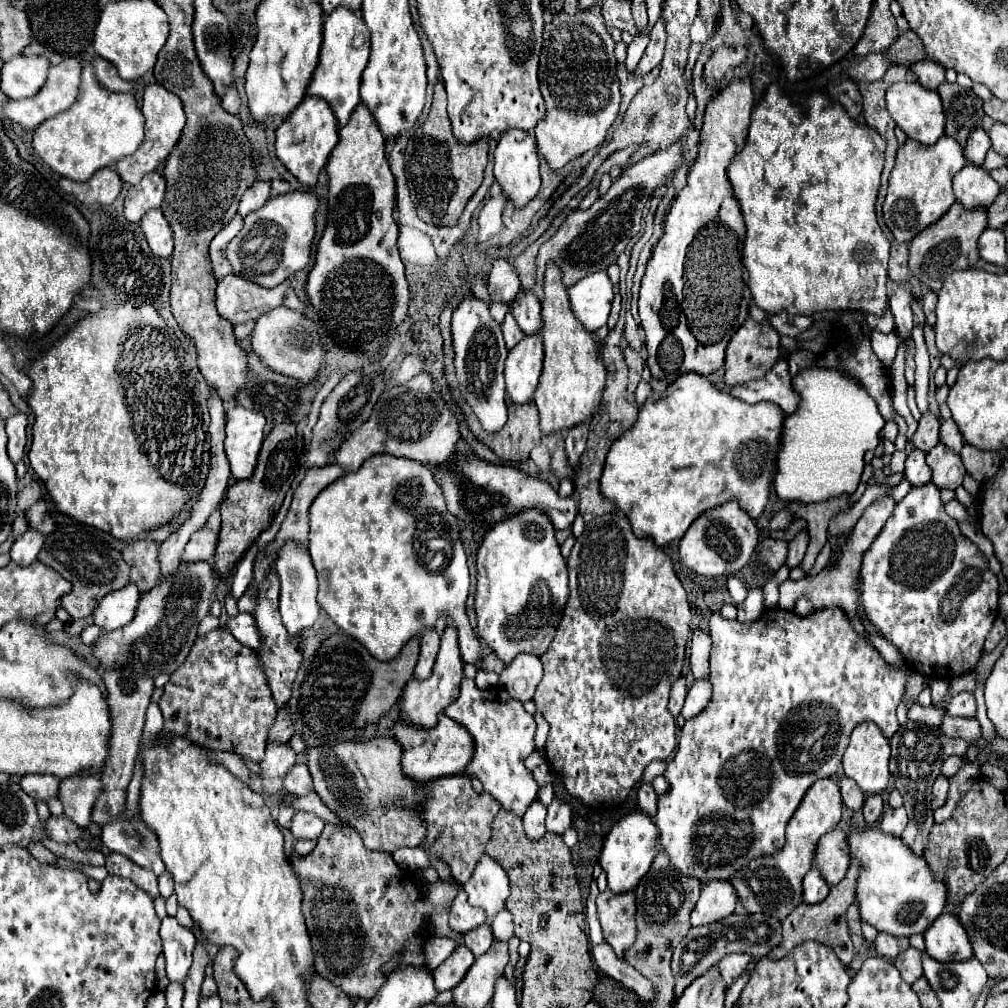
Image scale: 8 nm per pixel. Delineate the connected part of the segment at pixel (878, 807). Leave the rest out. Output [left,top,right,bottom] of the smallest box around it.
[863,795,883,825]

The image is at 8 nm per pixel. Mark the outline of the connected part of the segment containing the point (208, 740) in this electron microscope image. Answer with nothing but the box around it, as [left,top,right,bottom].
[159,629,277,763]

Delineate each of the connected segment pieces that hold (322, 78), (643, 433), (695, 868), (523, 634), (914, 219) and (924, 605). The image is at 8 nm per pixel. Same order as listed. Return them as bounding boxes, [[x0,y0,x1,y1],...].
[[307,7,369,127],[601,373,785,547],[657,607,909,883],[475,509,569,665],[883,135,967,243],[861,483,999,679]]

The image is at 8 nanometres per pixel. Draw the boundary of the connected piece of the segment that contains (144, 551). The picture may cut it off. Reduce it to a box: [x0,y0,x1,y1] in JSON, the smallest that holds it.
[123,539,159,593]

